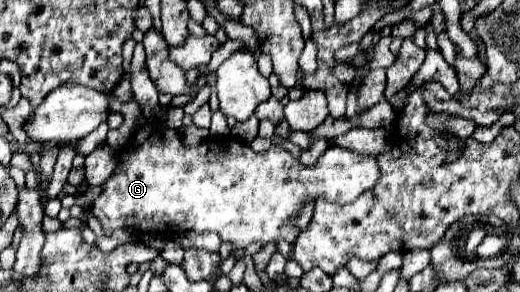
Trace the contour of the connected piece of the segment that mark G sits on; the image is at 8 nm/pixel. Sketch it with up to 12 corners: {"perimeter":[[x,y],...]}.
{"perimeter":[[139,129],[91,205],[115,229],[279,239],[305,201],[341,205],[377,163],[337,145],[187,147]]}

